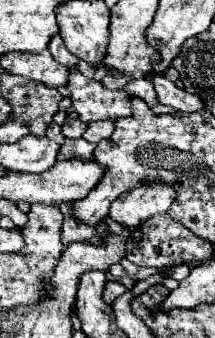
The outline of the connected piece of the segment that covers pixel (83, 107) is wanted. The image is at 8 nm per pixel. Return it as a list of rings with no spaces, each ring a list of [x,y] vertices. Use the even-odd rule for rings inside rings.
[[[76,67],[68,73],[66,89],[70,91],[72,109],[84,123],[118,119],[132,113],[130,95],[124,89],[106,89],[100,81],[88,79]]]

